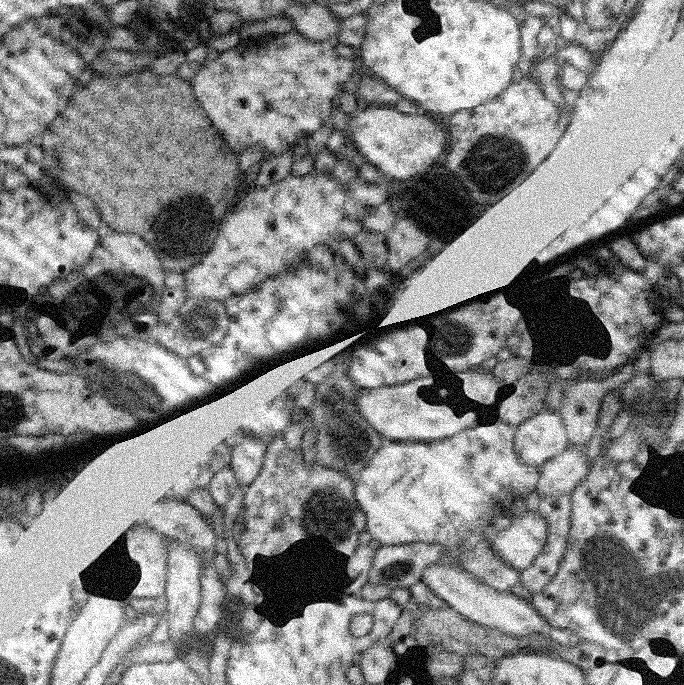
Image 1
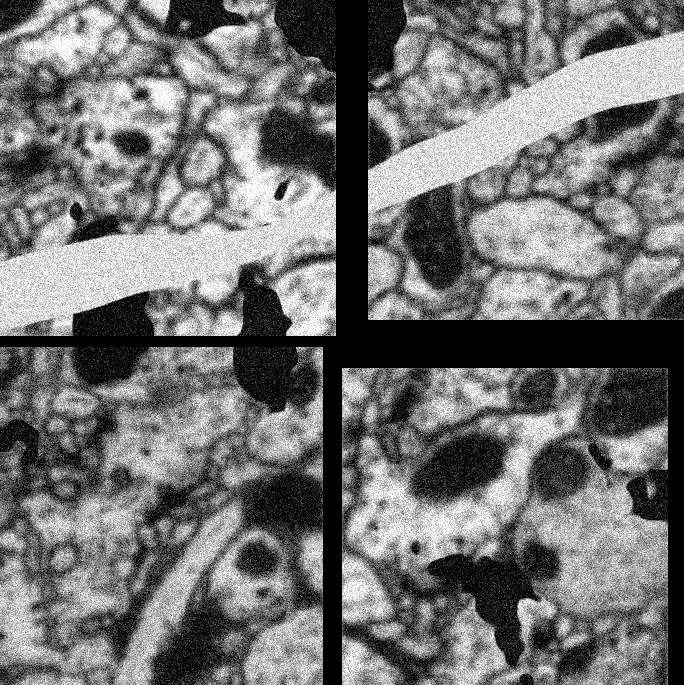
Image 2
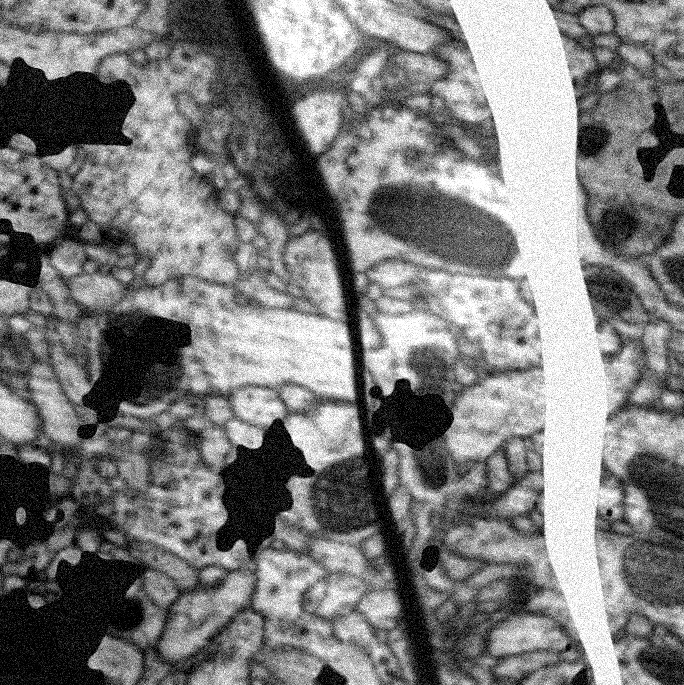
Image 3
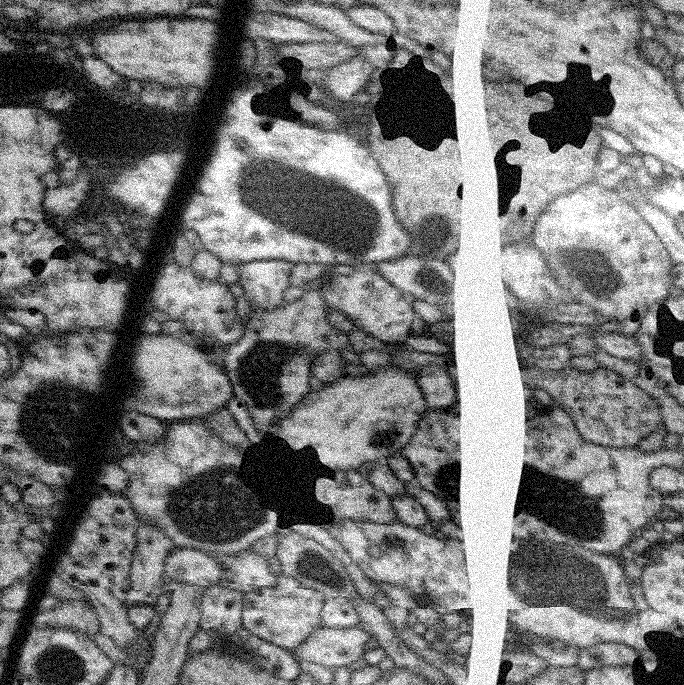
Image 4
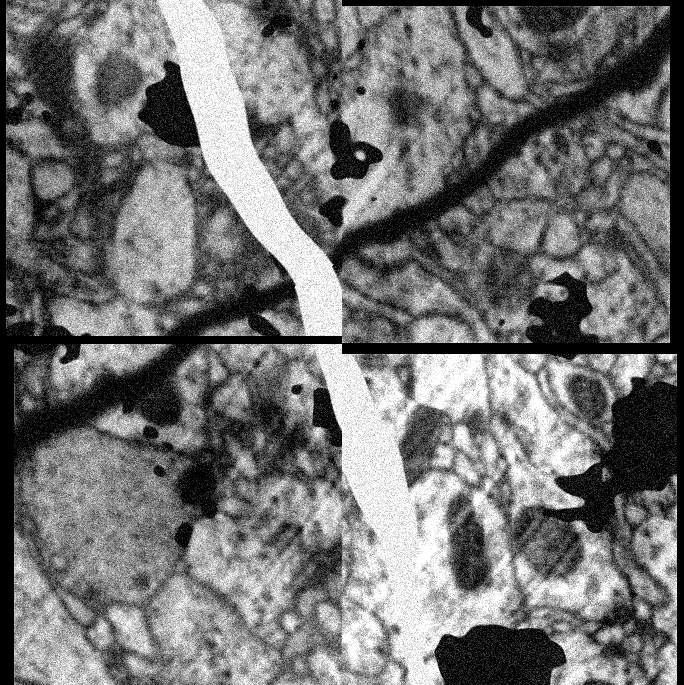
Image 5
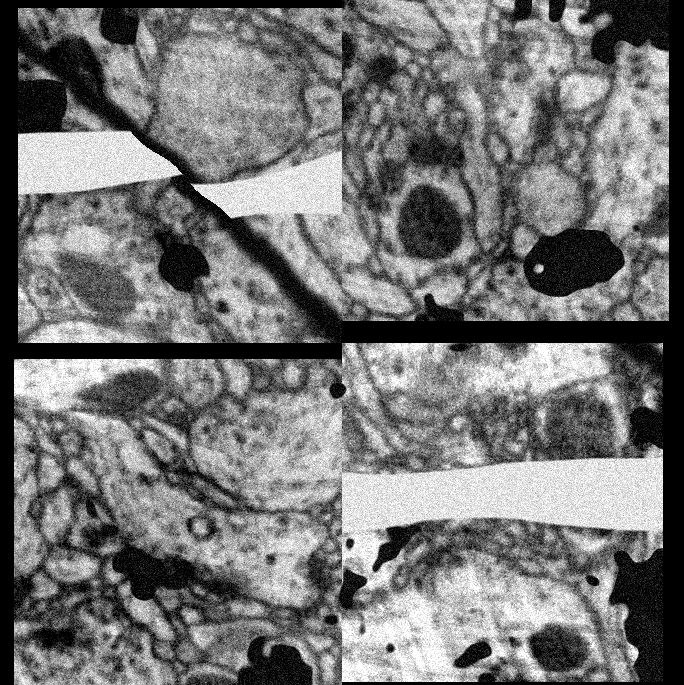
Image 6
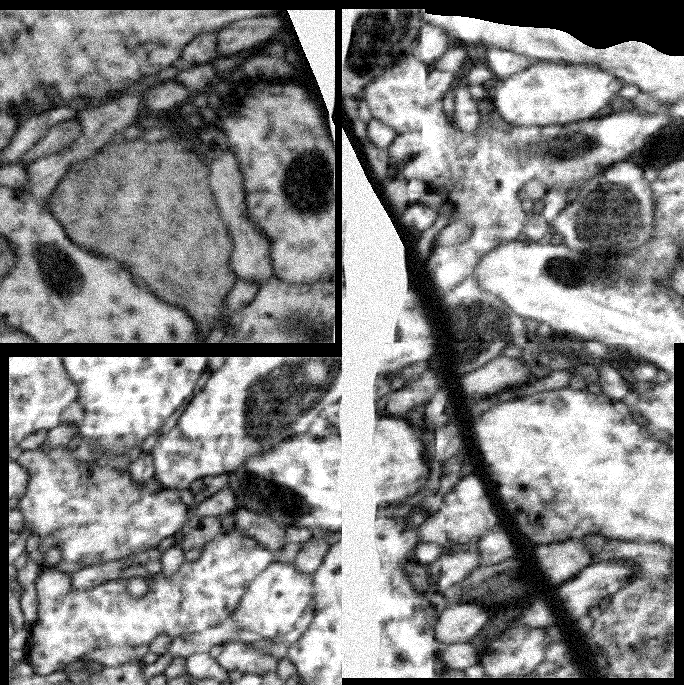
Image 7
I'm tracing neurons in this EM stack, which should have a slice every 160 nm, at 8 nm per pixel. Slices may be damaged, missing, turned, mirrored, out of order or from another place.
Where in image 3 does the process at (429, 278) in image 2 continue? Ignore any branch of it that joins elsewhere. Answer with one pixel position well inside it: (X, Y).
(416, 373)

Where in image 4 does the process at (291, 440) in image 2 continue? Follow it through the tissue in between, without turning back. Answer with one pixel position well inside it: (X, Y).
(208, 308)

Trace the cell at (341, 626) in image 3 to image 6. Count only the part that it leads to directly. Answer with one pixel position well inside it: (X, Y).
(69, 567)

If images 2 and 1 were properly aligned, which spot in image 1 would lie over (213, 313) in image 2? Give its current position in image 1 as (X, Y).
(549, 419)

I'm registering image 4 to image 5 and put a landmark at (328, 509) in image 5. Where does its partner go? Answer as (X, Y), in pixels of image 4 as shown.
(433, 375)

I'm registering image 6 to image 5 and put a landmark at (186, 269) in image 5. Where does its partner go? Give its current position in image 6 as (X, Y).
(614, 377)

